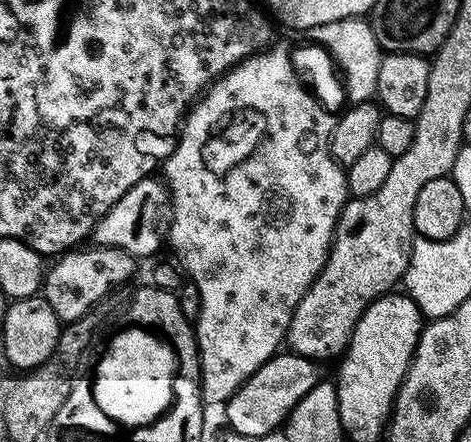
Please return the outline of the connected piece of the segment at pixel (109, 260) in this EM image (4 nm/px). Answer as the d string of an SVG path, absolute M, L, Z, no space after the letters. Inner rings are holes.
M76 247L62 255L56 256L50 262L43 278L41 295L53 307L60 322L66 323L79 320L92 312L91 308L102 299L106 293L114 291L118 285L123 285L135 273L137 258L132 253L126 253L113 247Z

